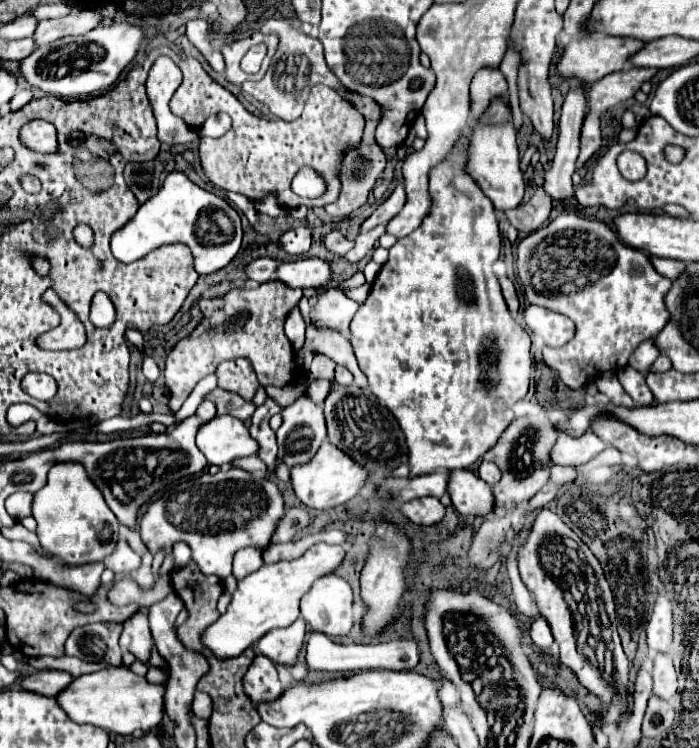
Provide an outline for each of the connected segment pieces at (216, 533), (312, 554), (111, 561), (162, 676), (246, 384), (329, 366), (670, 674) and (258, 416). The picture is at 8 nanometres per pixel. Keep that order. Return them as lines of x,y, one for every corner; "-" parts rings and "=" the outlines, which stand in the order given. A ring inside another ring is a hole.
242,468
220,470
214,476
204,472
200,476
182,480
170,490
170,496
148,504
140,516
138,530
152,554
160,548
172,550
172,544
184,540
192,548
192,558
204,574
216,574
220,578
230,576
232,556
246,546
264,550
276,530
280,516
284,516
284,498
272,480
256,478
-
262,512
266,512
266,528
262,524
=
320,542
310,550
306,550
296,560
262,564
256,572
252,572
250,576
238,582
238,588
232,594
232,602
228,606
228,612
222,614
212,626
204,630
202,642
220,660
224,660
224,658
240,656
248,646
258,642
266,632
274,628
290,626
300,616
300,610
298,610
300,598
312,588
316,578
332,574
342,564
344,554
346,550
342,546
330,546
=
122,538
122,540
118,540
116,550
110,556
106,556
104,564
106,564
106,568
114,570
116,574
118,572
132,572
132,570
136,570
140,566
140,556
=
148,666
148,674
146,674
148,682
164,684
168,676
170,676
170,670
164,670
164,668
158,668
158,666
=
244,358
222,362
218,366
216,374
218,374
218,386
222,390
236,392
244,400
252,400
256,390
260,388
260,382
256,378
256,372
254,372
250,360
244,360
=
318,354
318,356
314,356
314,360
312,360
312,366
310,366
310,374
314,376
314,378
332,378
334,376
334,368
336,368
336,364
330,360
330,358
326,358
324,354
=
658,654
652,668
654,678
654,694
662,700
670,700
678,692
678,678
672,664
672,658
668,654
=
266,398
266,402
256,408
249,427
249,433
252,434
252,438
254,438
259,445
257,456
260,456
260,458
266,462
266,466
268,466
270,470
276,468
276,452
278,452
278,446
276,446
276,434
274,434
274,430
268,426
268,420
270,420
274,414
278,414
280,410
282,410
282,408
280,408
272,398

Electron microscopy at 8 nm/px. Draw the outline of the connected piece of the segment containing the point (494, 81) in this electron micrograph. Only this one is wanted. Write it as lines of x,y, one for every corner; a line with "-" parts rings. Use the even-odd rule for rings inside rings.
482,68
470,86
470,96
472,96
472,110
470,110
470,122
480,120
488,104
492,102
494,96
504,96
508,94
508,84
506,78
500,70
492,68

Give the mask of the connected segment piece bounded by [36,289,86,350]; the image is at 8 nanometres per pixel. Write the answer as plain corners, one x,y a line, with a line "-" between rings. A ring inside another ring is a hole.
48,289
42,295
42,298
60,312
62,322
60,322
58,328
54,328
46,334
40,334
36,338
38,348
42,348
42,350
70,350
70,348
80,348
82,344
85,344
86,331
84,324
68,308
68,304
64,304
64,300
58,296
58,292

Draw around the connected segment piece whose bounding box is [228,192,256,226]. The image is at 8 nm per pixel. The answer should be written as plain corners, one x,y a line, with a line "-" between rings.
228,192
228,198
246,214
246,218
250,220
250,224
254,226
256,224
256,208
254,208
254,202
248,200
248,196
242,196
242,194
236,194
236,192

